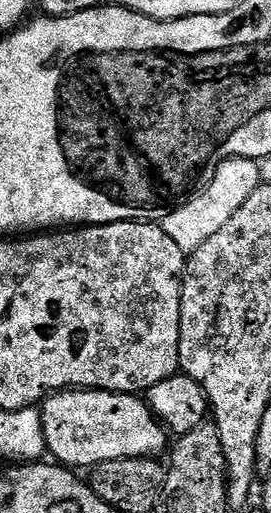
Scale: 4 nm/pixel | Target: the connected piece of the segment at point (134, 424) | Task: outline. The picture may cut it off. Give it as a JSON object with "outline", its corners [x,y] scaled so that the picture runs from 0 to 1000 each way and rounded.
{"outline":[[[273,756],[232,764],[196,764],[159,782],[144,801],[155,838],[166,840],[173,887],[203,903],[266,916],[299,916],[295,912],[336,916],[376,901],[576,893],[605,871],[609,875],[624,871],[624,844],[565,811],[542,778],[480,764],[380,764],[373,756]]]}

